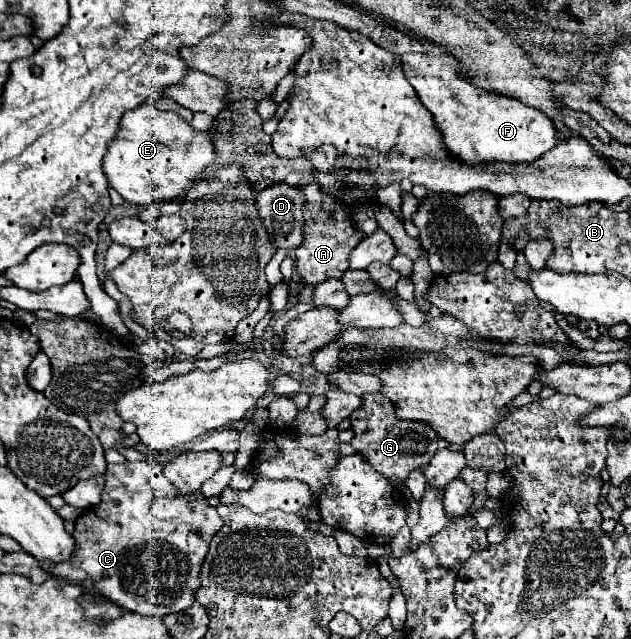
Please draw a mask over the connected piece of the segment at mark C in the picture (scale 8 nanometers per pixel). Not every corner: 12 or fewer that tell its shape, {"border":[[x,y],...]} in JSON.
{"border":[[157,462],[109,464],[77,554],[125,610],[193,606],[223,526]]}

